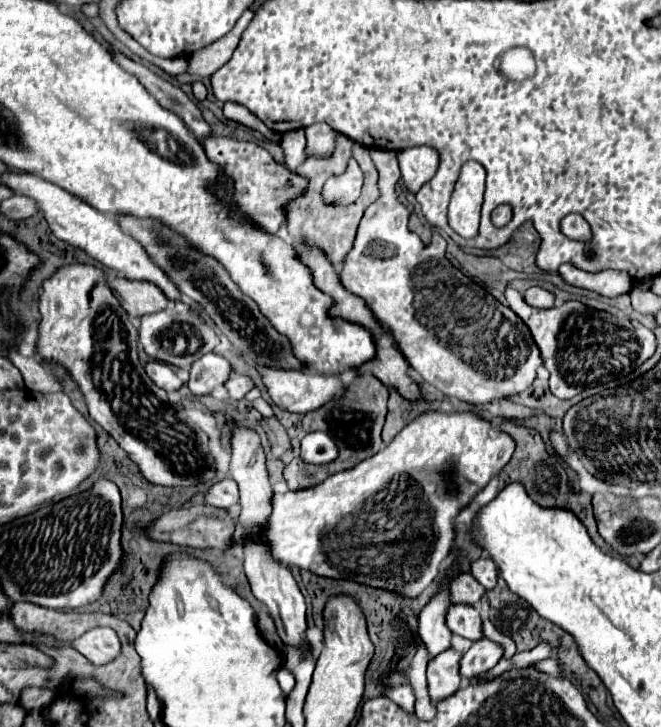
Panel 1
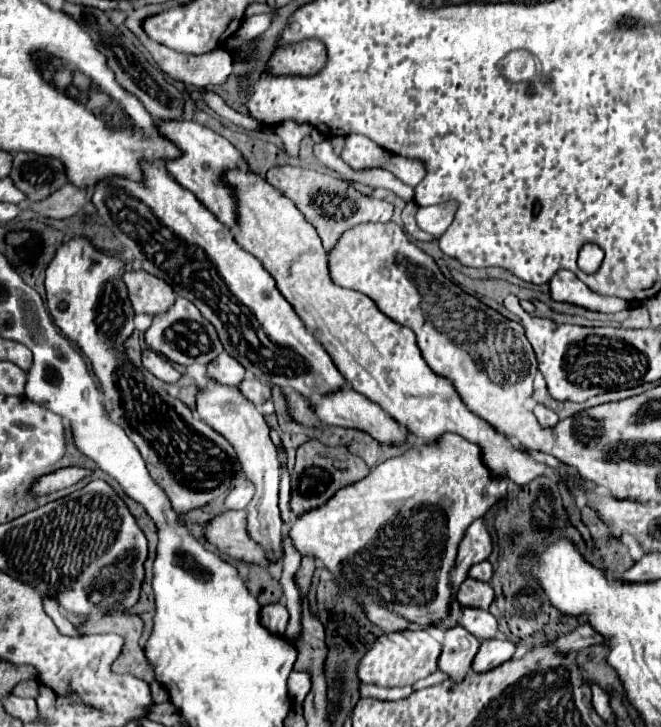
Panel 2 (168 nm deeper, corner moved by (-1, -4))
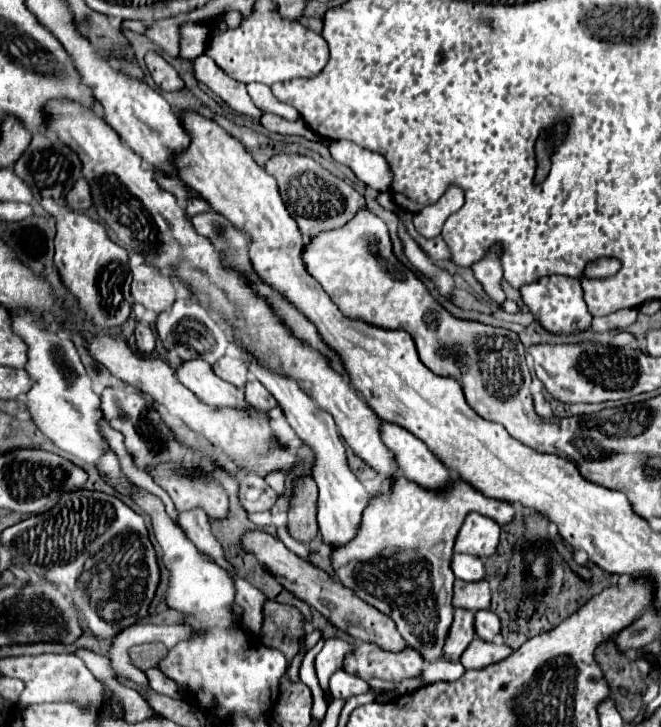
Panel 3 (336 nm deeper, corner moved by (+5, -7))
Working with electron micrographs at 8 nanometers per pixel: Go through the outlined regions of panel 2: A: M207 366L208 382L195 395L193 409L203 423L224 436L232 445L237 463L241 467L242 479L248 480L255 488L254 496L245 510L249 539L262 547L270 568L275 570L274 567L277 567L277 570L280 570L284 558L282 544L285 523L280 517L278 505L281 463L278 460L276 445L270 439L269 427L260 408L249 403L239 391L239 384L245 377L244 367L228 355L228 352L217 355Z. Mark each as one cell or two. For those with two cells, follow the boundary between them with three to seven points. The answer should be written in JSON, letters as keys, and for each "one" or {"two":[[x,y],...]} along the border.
{"A":{"two":[[208,380],[211,379],[218,383],[238,386]]}}

